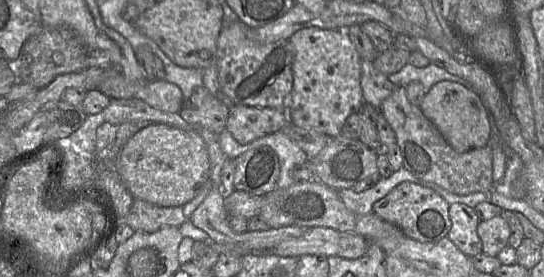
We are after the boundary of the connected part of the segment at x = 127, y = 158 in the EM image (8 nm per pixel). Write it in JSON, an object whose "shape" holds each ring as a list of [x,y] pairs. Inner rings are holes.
{"shape":[[[150,124],[136,132],[123,146],[118,171],[133,198],[161,207],[183,206],[209,180],[207,147],[197,130],[184,131],[165,124]]]}

